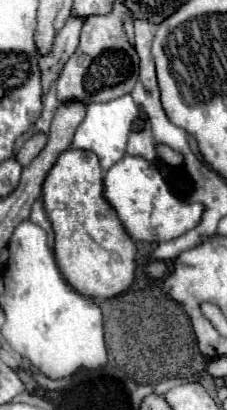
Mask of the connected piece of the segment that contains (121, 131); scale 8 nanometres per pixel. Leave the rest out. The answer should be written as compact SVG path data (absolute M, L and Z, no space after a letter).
M122 95L122 97L108 101L108 103L88 103L86 105L86 117L76 129L76 135L72 139L72 147L96 153L100 159L102 171L108 171L118 159L122 159L126 155L128 133L132 129L136 115L138 115L138 107L130 95Z

